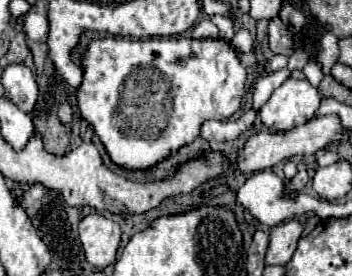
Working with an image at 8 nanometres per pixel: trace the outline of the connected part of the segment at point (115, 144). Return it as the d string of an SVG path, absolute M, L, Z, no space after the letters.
M189 37L145 39L103 38L91 40L83 56L83 82L77 88L81 116L95 128L111 160L129 170L145 170L167 158L173 150L193 142L199 126L209 118L231 118L245 92L247 70L241 66L235 48L223 38L193 40Z

